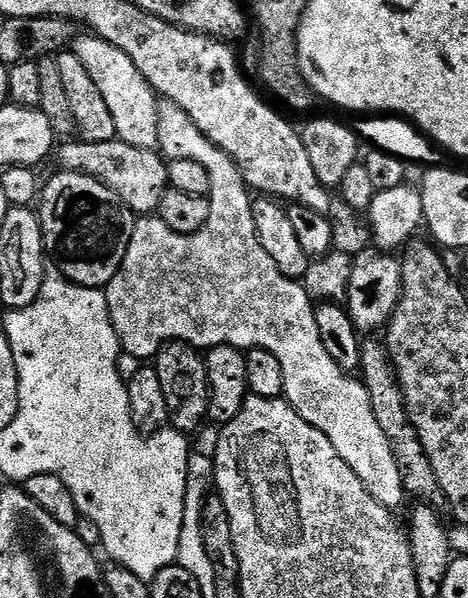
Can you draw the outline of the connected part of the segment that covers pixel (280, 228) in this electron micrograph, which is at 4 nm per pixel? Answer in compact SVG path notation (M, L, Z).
M160 100L158 109L158 150L166 160L193 160L198 164L205 166L210 173L210 189L211 194L208 195L210 201L209 221L195 235L179 235L175 231L169 229L169 225L165 225L162 219L155 217L151 220L151 239L147 239L147 219L138 218L135 223L133 238L129 243L129 249L126 251L125 261L122 262L121 269L113 277L113 281L107 283L104 290L107 304L110 309L111 324L114 325L114 331L119 337L120 348L122 352L137 358L145 359L141 361L154 360L161 348L167 343L190 343L191 346L200 349L210 349L213 347L237 347L240 349L254 349L260 347L269 353L273 353L273 357L277 357L277 361L281 361L281 369L285 373L285 389L283 394L291 407L303 418L309 421L309 425L313 425L317 429L321 429L321 433L325 433L325 437L329 437L329 441L333 441L333 449L337 449L337 453L341 457L341 461L345 461L345 465L349 465L349 469L353 469L353 473L357 473L357 477L361 477L361 481L365 485L365 489L369 489L369 493L381 505L392 509L398 509L405 500L405 492L403 482L401 481L401 473L397 469L397 461L393 457L393 449L389 449L389 441L385 437L385 433L381 433L381 425L377 421L377 417L373 413L373 405L369 405L369 393L367 386L360 381L354 374L343 371L337 365L337 361L333 361L333 357L329 357L325 345L321 341L321 333L317 329L317 317L315 316L316 304L307 293L306 287L302 282L296 281L306 275L311 264L310 256L301 248L296 233L294 232L293 223L289 220L286 208L279 206L273 201L263 201L259 207L259 221L266 228L260 231L259 239L255 236L255 215L253 213L253 203L251 201L252 194L243 177L243 171L233 161L224 150L220 149L207 135L200 131L199 127L191 119L190 115L183 110L178 104L171 100Z

